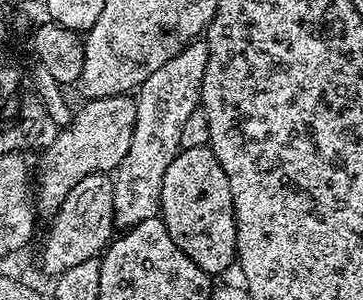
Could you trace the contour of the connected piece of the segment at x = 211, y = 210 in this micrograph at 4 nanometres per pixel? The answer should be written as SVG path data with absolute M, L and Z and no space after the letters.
M210 146L182 149L179 156L165 169L159 209L163 224L169 229L169 237L192 259L206 275L218 277L227 266L236 262L235 257L235 210L233 193L229 193L229 177L211 152Z

